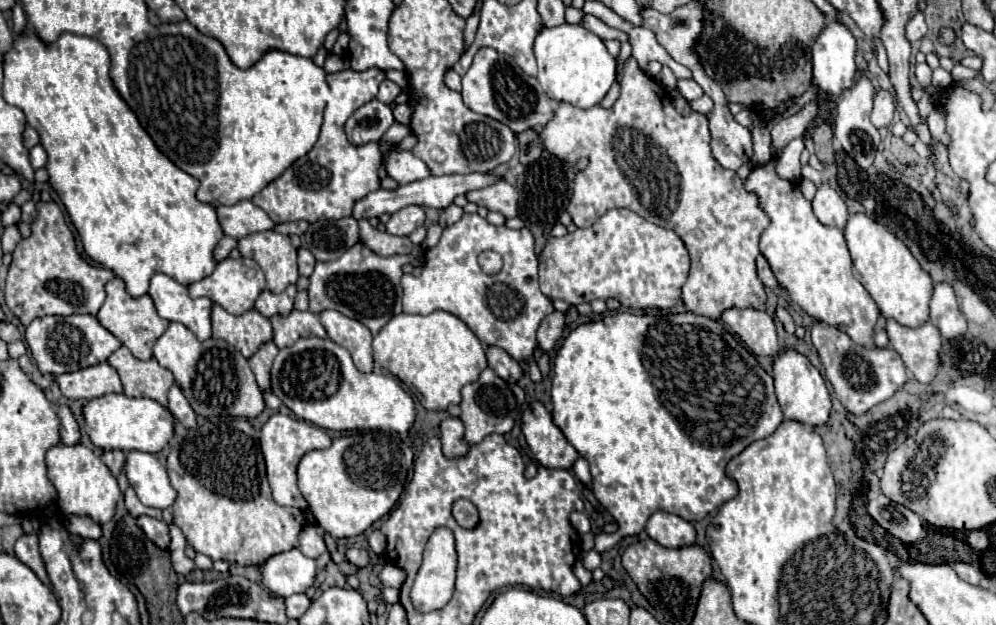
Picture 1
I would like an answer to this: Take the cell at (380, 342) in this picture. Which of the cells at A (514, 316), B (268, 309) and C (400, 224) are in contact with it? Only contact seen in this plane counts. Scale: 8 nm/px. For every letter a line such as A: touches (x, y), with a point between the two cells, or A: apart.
A: touches (453, 315)
B: apart
C: apart

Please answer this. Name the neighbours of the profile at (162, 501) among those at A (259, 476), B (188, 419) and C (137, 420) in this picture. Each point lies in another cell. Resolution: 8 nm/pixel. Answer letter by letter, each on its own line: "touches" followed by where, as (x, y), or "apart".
A: touches (170, 483)
B: apart
C: touches (144, 451)

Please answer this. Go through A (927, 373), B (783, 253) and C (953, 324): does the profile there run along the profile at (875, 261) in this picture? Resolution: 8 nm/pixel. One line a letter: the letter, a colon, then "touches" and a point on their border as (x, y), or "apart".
A: touches (905, 325)
B: touches (857, 278)
C: touches (929, 302)

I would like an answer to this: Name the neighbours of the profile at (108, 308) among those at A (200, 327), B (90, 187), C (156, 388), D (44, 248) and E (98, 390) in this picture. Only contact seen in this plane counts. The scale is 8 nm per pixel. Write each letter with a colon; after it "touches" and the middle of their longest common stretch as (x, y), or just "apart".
A: touches (157, 310)
B: touches (126, 291)
C: touches (134, 355)
D: touches (105, 294)
E: apart

